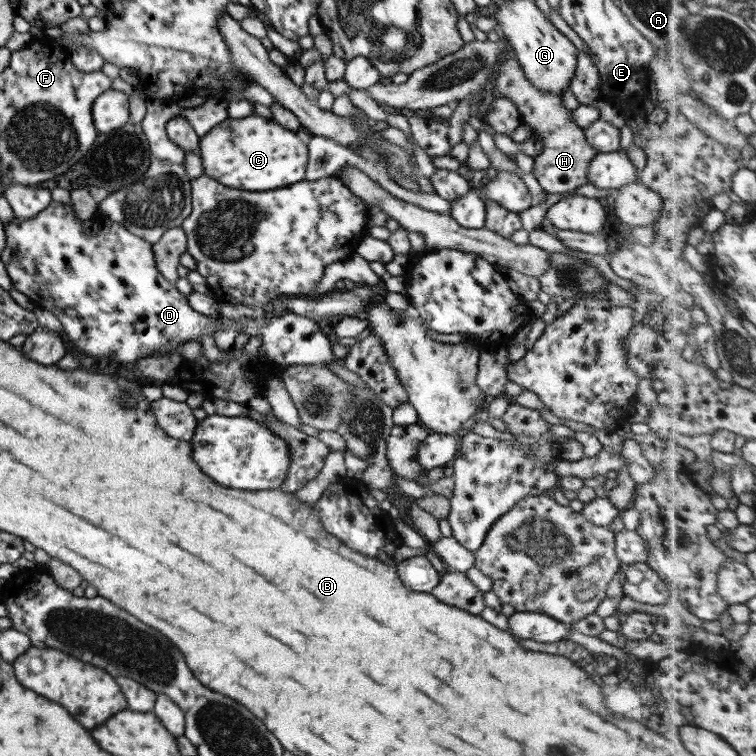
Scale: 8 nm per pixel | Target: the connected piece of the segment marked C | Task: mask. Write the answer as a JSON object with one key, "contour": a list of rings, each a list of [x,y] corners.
{"contour":[[[251,115],[246,118],[230,118],[218,123],[210,132],[200,137],[201,162],[204,175],[219,184],[238,190],[274,190],[303,181],[308,165],[308,145],[292,130],[284,128],[273,118]]]}

